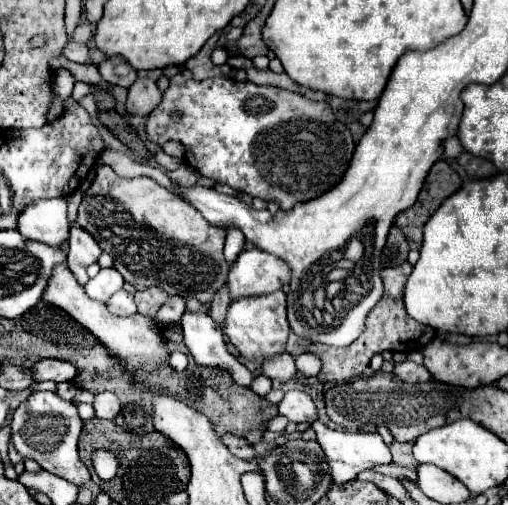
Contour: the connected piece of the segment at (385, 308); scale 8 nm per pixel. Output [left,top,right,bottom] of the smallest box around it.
[305,263,435,381]

